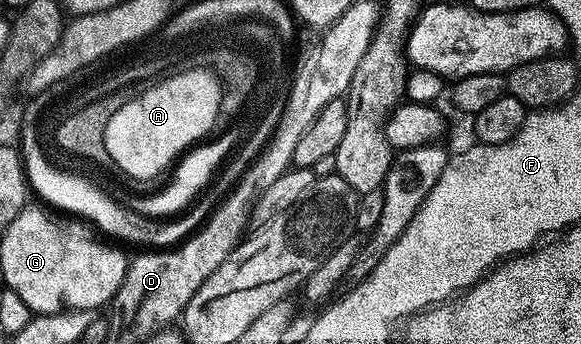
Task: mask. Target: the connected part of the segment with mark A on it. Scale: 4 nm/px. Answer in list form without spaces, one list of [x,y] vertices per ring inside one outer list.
[[[179,73],[169,75],[152,85],[146,86],[141,95],[127,100],[107,121],[106,147],[114,168],[133,179],[153,179],[169,162],[172,164],[182,153],[200,144],[212,129],[213,122],[219,119],[221,110],[222,80],[216,75]]]

